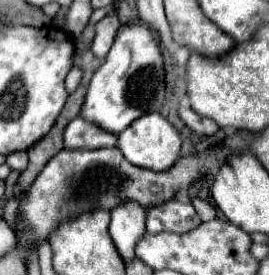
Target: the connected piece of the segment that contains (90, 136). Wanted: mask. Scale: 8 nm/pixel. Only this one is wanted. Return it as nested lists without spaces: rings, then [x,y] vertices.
[[[73,119],[63,133],[65,149],[101,149],[113,147],[117,141],[115,135],[107,135],[107,131],[99,131],[99,127],[91,127],[85,119]]]

